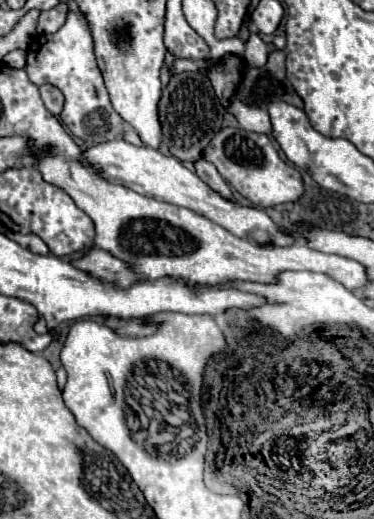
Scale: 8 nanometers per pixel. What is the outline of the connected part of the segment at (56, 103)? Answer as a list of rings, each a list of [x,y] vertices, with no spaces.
[[[49,84],[41,86],[39,90],[41,90],[41,98],[43,98],[45,108],[47,108],[53,116],[59,116],[61,110],[63,110],[63,102],[65,102],[63,92],[57,90],[57,88],[53,88],[53,86],[49,86]]]

